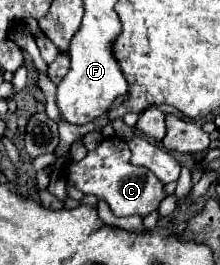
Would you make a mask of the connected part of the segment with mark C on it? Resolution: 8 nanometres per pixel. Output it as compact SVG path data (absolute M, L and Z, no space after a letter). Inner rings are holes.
M121 139L101 141L97 149L87 153L85 159L81 159L79 163L69 163L67 175L81 193L97 195L97 197L105 199L117 217L123 217L123 215L145 217L151 211L159 209L159 203L167 197L163 191L165 185L157 177L153 177L153 173L149 169L135 167L129 163L129 149L125 145L125 141L121 141Z

